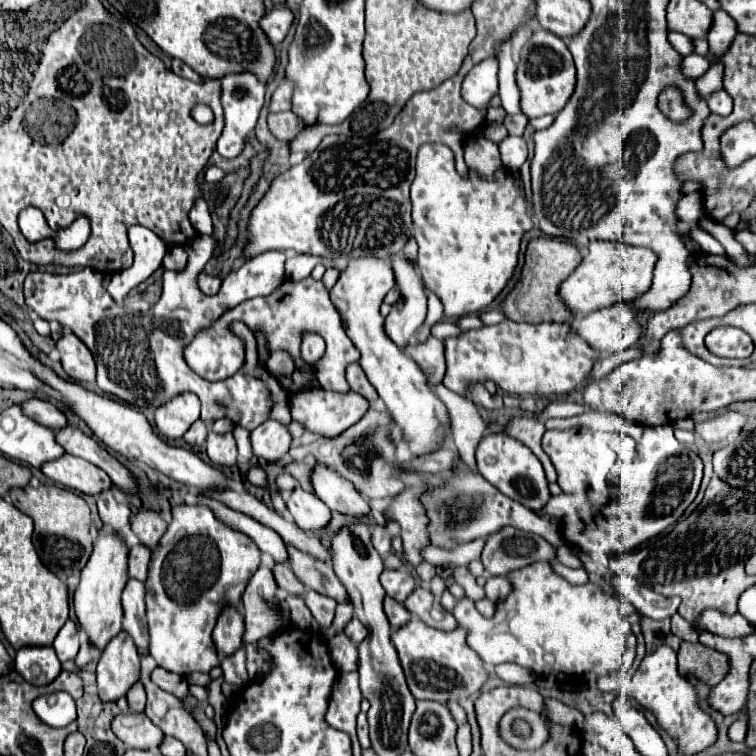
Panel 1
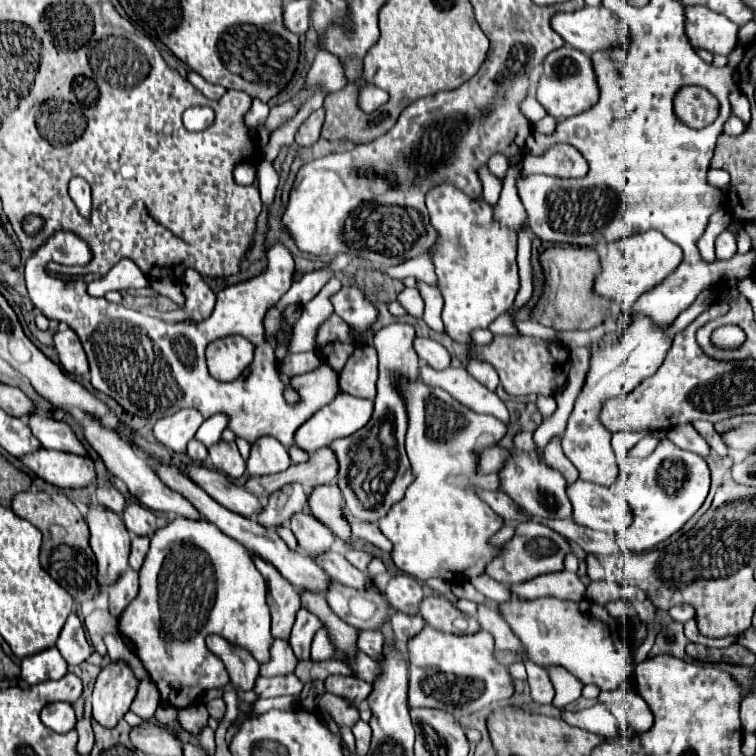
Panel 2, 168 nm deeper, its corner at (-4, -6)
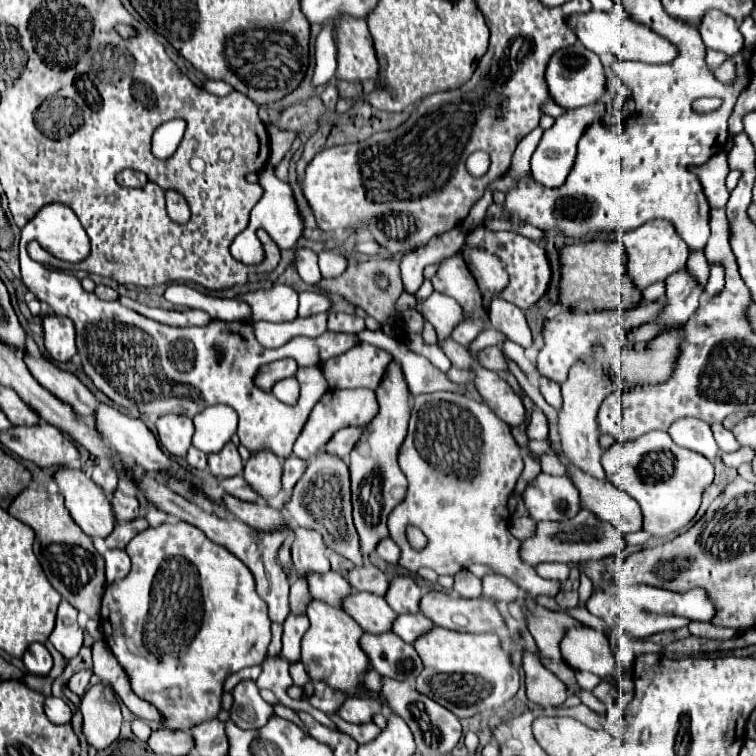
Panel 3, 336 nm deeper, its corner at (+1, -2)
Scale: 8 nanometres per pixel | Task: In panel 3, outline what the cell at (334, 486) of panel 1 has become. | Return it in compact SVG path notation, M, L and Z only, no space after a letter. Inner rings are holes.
M384 539L384 543L380 543L380 547L376 549L376 553L378 553L384 561L388 561L388 563L392 563L392 565L396 565L396 563L400 561L400 549L398 549L398 545L396 545L392 539Z

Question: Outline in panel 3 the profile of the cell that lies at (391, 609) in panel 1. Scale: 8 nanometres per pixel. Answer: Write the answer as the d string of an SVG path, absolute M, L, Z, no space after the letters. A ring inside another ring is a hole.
M422 613L416 615L398 615L394 623L394 633L402 637L406 643L414 643L418 637L428 633L434 627L434 623L424 617Z

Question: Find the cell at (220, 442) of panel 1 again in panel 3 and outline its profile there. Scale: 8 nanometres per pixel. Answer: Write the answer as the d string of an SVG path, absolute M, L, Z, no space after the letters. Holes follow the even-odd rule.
M230 441L222 451L208 455L208 467L210 467L210 473L216 477L234 477L242 473L244 463L238 455L236 445Z

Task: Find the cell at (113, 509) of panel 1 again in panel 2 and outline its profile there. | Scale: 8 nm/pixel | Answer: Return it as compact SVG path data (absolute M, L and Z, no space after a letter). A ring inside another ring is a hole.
M105 483L103 487L97 487L95 497L97 497L97 503L101 503L101 507L107 507L117 515L125 511L125 497L109 483Z

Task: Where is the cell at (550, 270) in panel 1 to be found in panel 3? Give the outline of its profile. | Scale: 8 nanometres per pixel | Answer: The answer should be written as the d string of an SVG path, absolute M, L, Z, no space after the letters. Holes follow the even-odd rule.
M588 241L574 243L560 251L562 281L560 303L580 311L600 309L632 309L640 303L642 293L626 271L626 249L620 241Z

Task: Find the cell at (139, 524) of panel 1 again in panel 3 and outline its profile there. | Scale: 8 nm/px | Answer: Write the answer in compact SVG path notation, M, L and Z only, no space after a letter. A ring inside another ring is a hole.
M120 489L114 491L110 503L112 503L114 517L116 517L118 521L132 521L132 519L136 519L138 513L140 513L140 505L136 503L136 497L126 495L126 493L122 493Z

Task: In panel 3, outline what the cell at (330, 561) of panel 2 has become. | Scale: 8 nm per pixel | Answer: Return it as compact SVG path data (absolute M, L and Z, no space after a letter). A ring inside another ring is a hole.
M364 565L364 567L356 567L348 573L348 583L352 585L354 591L368 591L374 595L386 595L390 579L384 571L380 571L374 565Z

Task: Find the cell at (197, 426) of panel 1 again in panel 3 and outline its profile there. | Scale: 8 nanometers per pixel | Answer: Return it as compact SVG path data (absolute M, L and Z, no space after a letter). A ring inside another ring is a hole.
M190 447L188 449L188 455L186 455L186 463L192 467L192 469L198 469L198 471L204 471L206 469L206 455L202 451L198 451L196 447Z

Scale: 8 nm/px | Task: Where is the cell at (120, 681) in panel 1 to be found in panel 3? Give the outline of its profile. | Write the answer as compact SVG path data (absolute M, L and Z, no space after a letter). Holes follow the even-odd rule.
M98 683L96 687L90 687L82 697L80 713L82 733L86 737L88 747L102 751L118 739L122 713L110 685Z

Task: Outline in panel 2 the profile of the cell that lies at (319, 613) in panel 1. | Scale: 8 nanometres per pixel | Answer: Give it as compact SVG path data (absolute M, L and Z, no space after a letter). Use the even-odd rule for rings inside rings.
M301 607L297 611L297 621L295 621L291 637L289 637L289 645L297 659L309 659L309 647L311 647L313 635L321 627L323 627L323 621L315 613L307 611L305 607Z

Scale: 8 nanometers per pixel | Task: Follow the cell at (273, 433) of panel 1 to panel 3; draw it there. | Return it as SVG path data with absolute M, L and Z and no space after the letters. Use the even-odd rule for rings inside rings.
M256 453L244 465L244 479L264 501L268 501L282 489L282 461L268 453Z

